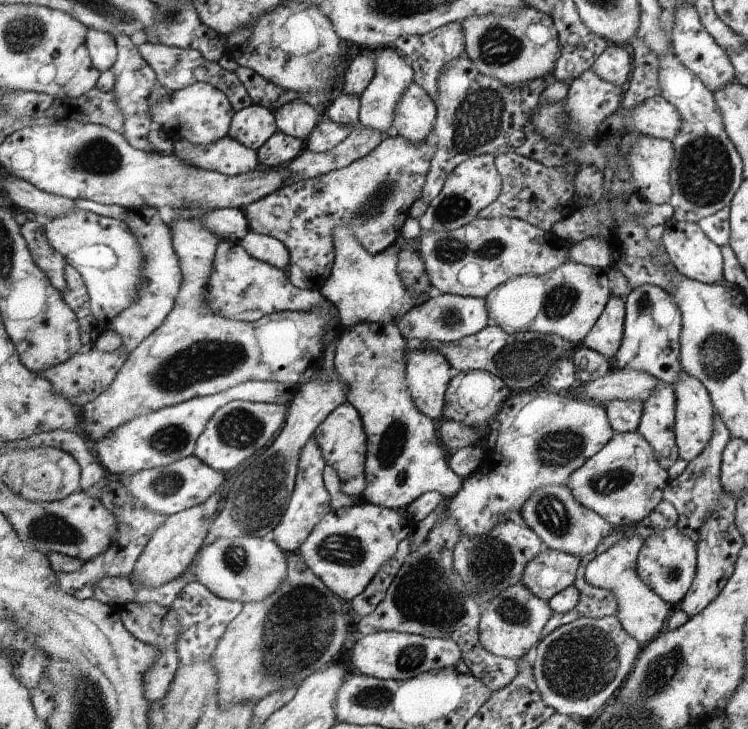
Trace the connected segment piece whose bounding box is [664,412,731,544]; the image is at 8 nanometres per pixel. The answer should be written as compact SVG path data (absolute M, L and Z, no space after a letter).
M715 412L715 432L709 446L703 450L701 456L691 460L678 477L669 479L664 491L664 500L672 503L679 514L677 526L690 536L691 540L695 540L695 544L699 542L699 528L709 516L713 516L713 512L721 504L721 496L725 491L722 485L722 462L729 440L731 440L731 432L723 422L721 414Z

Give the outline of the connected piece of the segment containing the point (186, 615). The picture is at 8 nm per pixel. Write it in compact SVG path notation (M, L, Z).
M197 580L187 583L171 605L181 614L181 618L177 621L179 624L178 650L183 667L209 660L224 638L229 625L238 614L241 614L244 607L241 602L213 594L209 588Z

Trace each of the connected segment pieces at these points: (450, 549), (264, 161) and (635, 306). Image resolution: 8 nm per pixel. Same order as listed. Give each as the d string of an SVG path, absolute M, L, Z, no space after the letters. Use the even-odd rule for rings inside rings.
M445 515L430 532L427 543L412 551L403 568L389 587L385 600L359 622L359 630L364 636L381 631L397 631L423 635L427 638L451 639L459 644L463 661L470 672L483 680L492 691L509 686L519 676L521 659L497 656L489 652L480 638L481 609L475 602L473 588L463 584L455 564L455 546L460 540L459 526L450 516Z
M278 130L258 150L261 165L268 169L283 167L302 154L306 141Z
M643 284L633 292L626 300L625 336L621 350L617 352L616 367L626 371L643 371L655 375L655 378L671 384L673 387L679 382L679 374L682 368L682 310L677 305L674 297L664 288L655 284Z

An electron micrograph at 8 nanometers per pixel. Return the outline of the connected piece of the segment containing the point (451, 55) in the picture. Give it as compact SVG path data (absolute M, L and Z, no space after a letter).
M461 21L451 22L427 34L403 36L398 38L393 45L414 68L414 82L424 87L435 101L439 98L438 83L442 69L447 66L447 62L461 58L466 53L465 32L461 23Z

